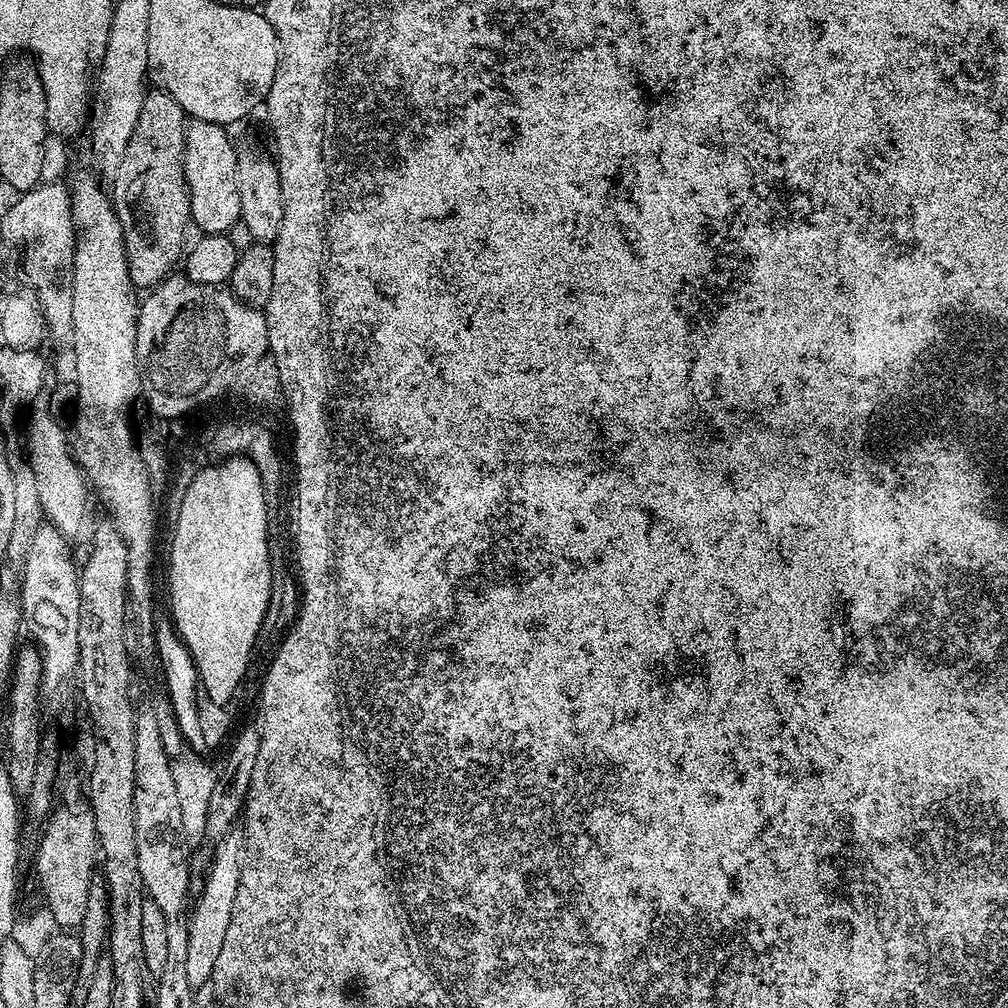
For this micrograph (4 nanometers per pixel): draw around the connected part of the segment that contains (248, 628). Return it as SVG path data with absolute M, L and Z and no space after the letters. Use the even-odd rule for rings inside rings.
M235 455L232 459L226 459L221 463L210 463L207 467L201 467L197 474L192 479L187 481L187 488L185 490L185 496L178 502L180 508L176 512L176 529L172 532L172 553L169 554L168 560L172 565L166 568L166 574L172 580L172 592L176 592L176 616L180 616L180 628L184 628L183 635L188 636L188 644L192 644L192 652L196 652L197 659L200 660L200 672L204 672L204 680L208 683L208 701L213 706L224 706L229 703L228 699L236 692L236 687L244 680L244 675L249 675L250 661L252 658L252 650L255 646L255 638L259 632L260 623L263 621L263 616L267 612L268 600L271 598L271 562L268 558L268 541L269 541L269 525L270 518L268 518L268 501L269 497L265 493L265 482L262 480L259 474L259 470L256 468L256 464L243 455Z

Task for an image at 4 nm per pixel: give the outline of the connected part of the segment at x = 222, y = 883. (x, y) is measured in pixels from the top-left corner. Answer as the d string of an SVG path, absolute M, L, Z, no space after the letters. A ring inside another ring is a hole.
M229 831L219 841L216 857L208 868L208 877L200 888L200 897L195 897L188 919L188 941L186 942L186 978L190 978L193 989L207 985L212 979L214 962L222 954L222 942L226 942L226 930L230 926L230 914L234 914L234 898L238 898L240 885L240 865L244 851L244 833Z

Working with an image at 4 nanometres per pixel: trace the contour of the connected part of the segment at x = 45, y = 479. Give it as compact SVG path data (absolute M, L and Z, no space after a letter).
M44 398L32 401L28 416L28 444L26 440L26 459L28 465L34 470L34 482L38 482L38 502L41 504L43 519L53 524L65 538L73 538L84 528L84 519L88 516L88 496L90 485L84 478L84 472L76 465L72 457L72 446L69 433L48 413L48 404Z

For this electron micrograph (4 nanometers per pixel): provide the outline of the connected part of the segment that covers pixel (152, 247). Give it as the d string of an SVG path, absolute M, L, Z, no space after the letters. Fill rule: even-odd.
M149 90L142 102L142 114L138 114L138 126L130 134L130 146L122 154L122 166L118 166L115 176L111 177L110 199L116 216L124 231L124 249L128 255L128 269L132 285L138 290L151 290L181 263L186 252L184 235L190 229L192 211L188 187L184 181L184 129L186 117L182 106L170 98L170 94L159 90Z

